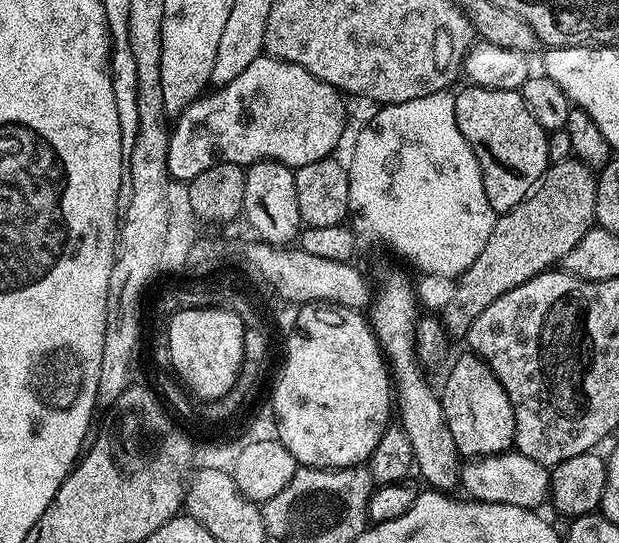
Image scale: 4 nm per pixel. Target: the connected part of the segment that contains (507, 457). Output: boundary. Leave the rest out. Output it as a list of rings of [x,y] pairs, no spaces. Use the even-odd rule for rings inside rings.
[[[509,451],[499,453],[494,457],[475,460],[461,468],[460,485],[469,493],[471,500],[476,503],[506,503],[523,509],[539,510],[543,501],[550,497],[549,466],[530,459],[525,453]]]

